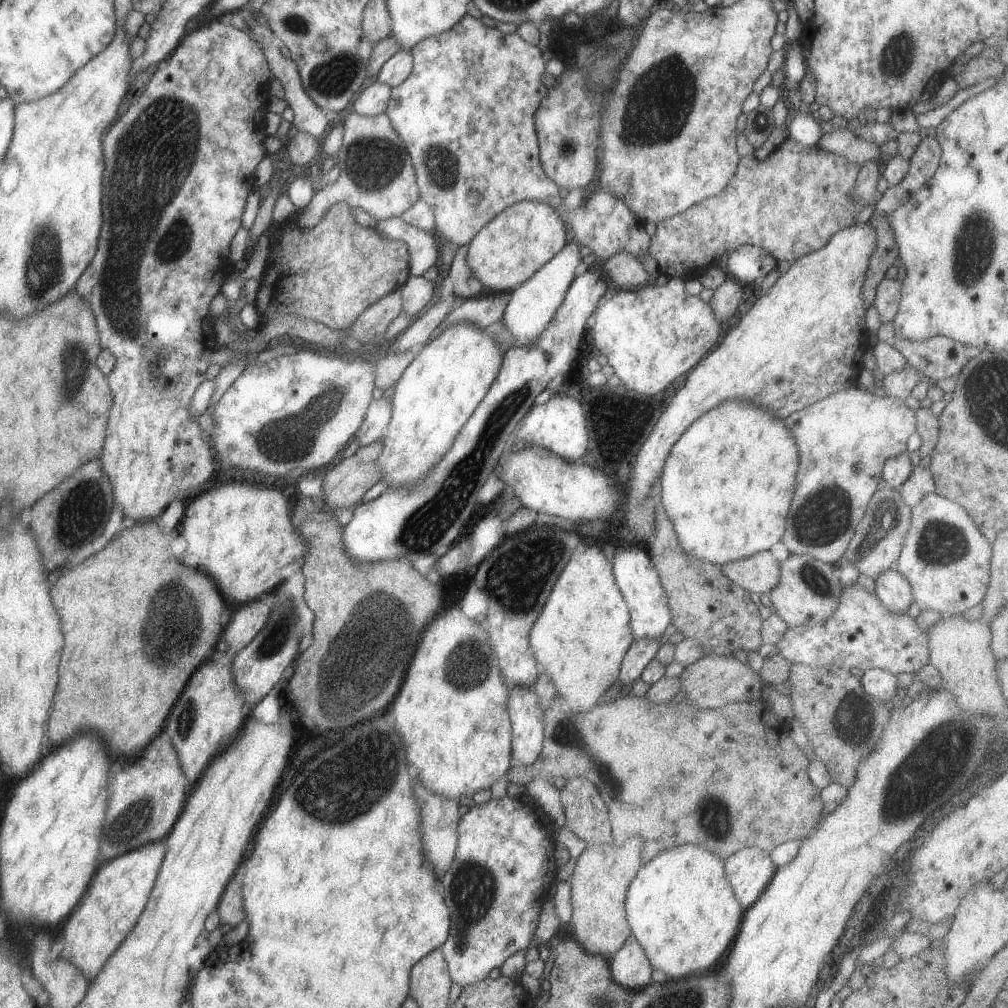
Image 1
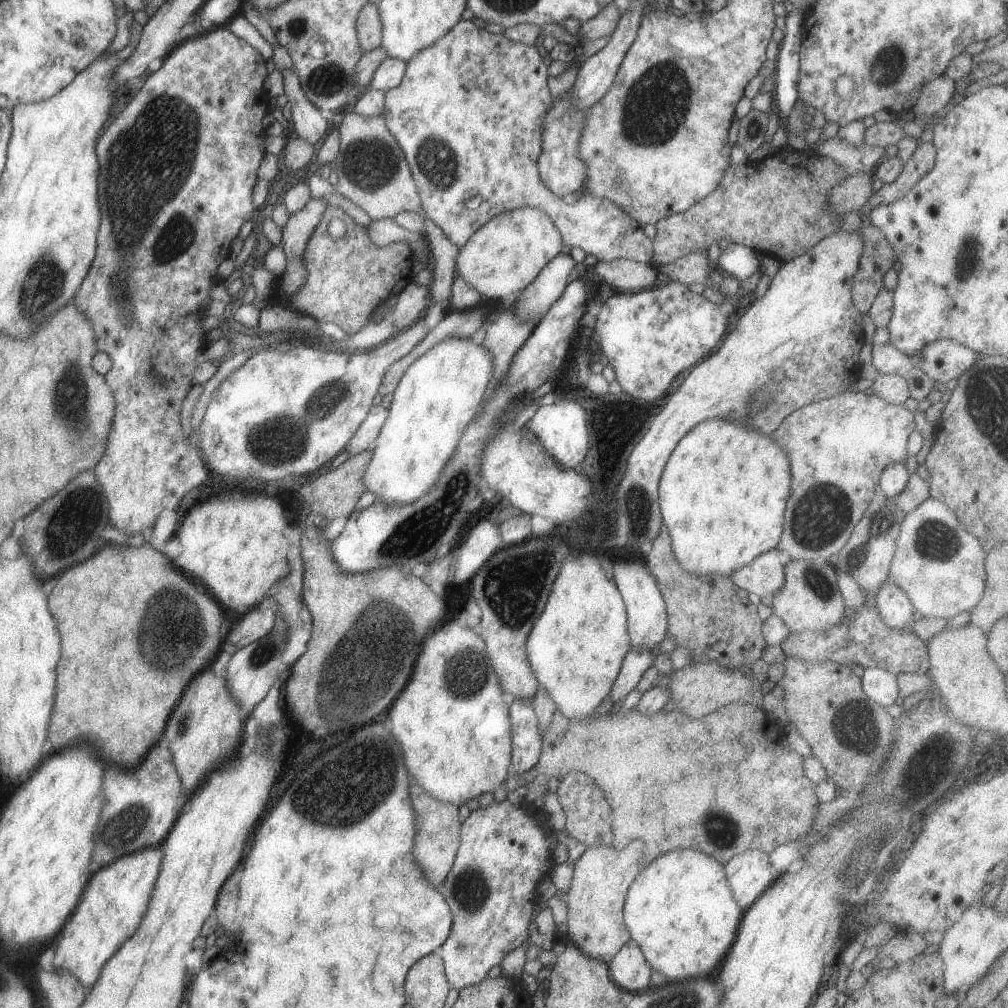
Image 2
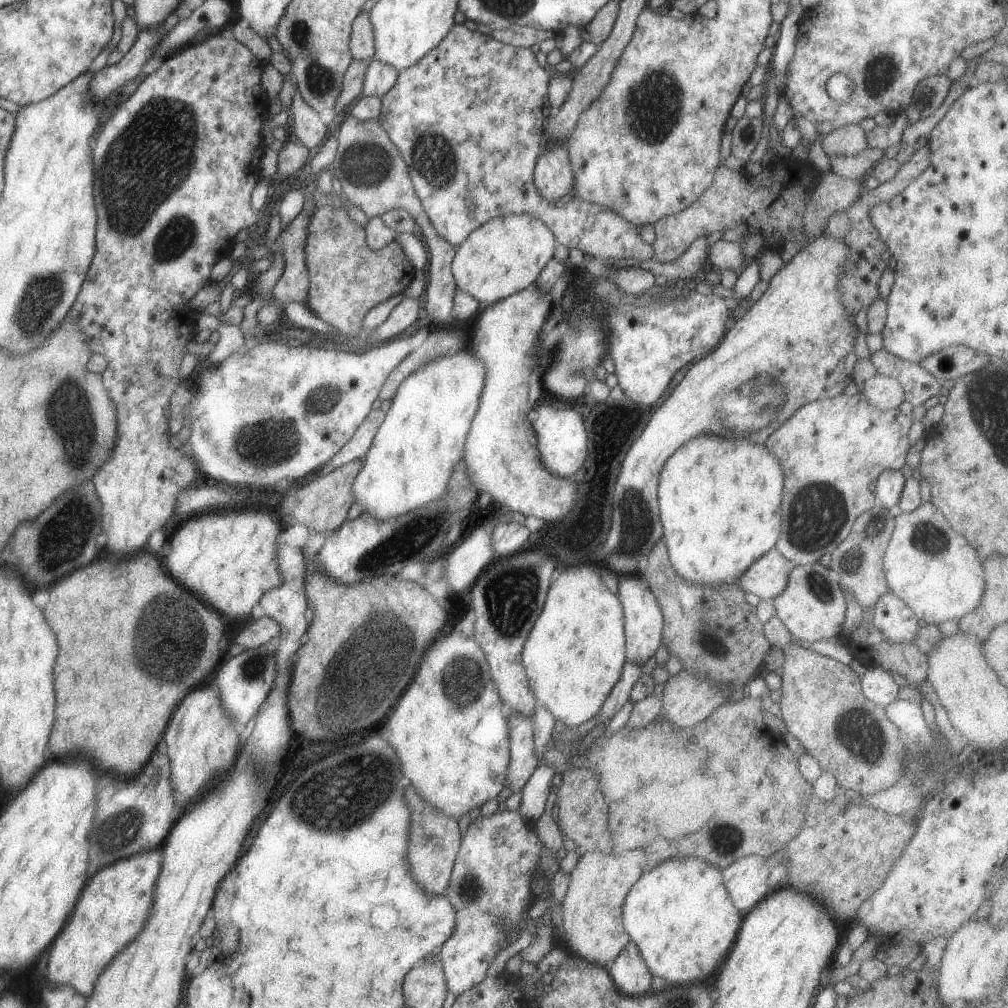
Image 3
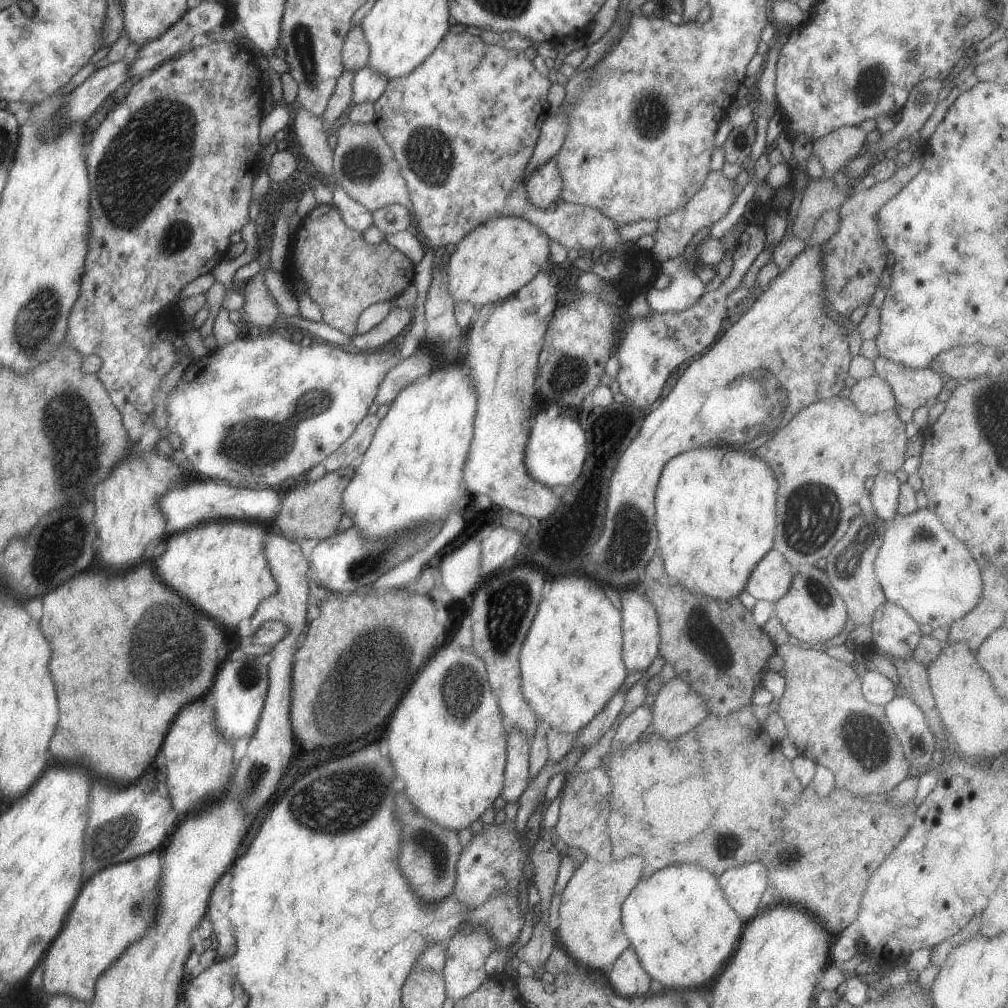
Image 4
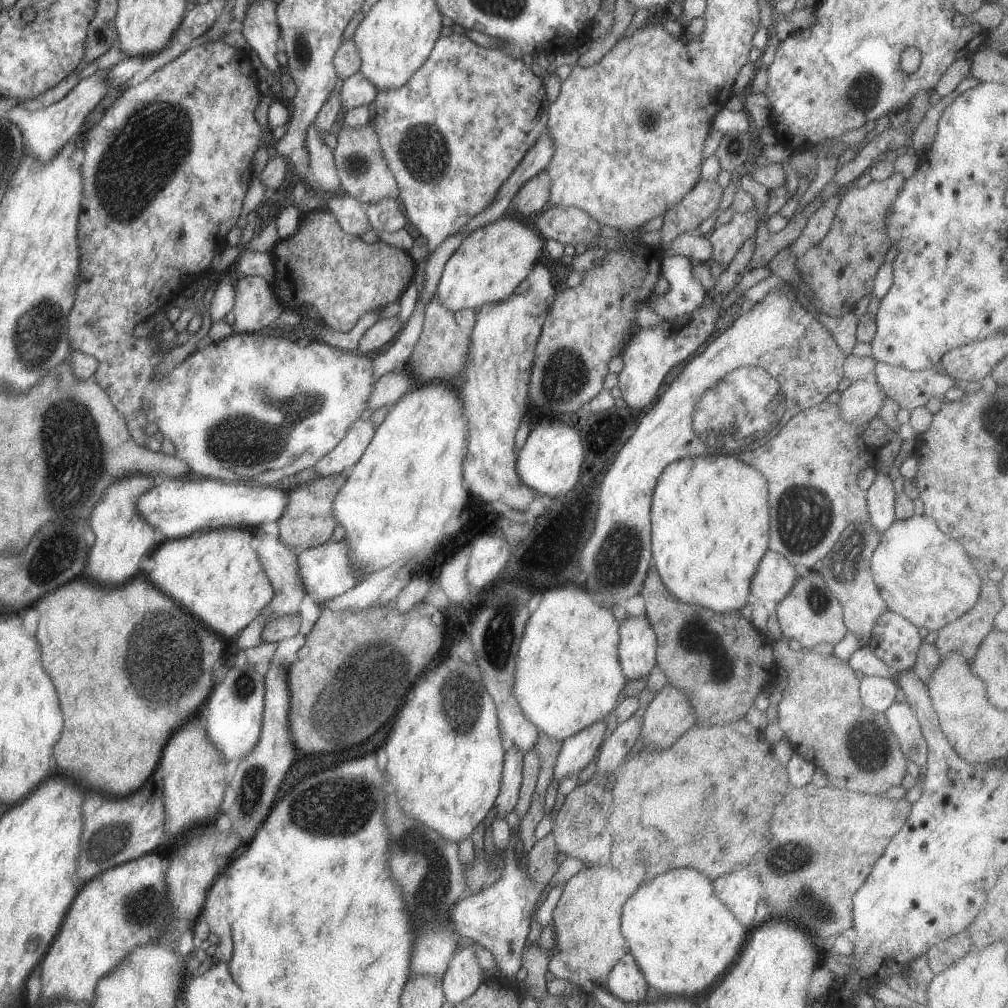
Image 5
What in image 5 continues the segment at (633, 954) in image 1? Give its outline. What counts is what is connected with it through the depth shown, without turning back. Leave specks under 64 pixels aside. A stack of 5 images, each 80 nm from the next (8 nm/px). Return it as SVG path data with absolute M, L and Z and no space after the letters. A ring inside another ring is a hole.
M628 951L610 971L604 987L624 1002L644 1002L649 984L636 959Z

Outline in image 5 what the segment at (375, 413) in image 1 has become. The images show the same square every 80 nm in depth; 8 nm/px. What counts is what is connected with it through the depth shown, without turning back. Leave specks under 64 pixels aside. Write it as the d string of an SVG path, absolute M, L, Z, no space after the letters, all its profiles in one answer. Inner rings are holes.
M371 419L356 421L345 439L315 464L319 478L340 474L348 468L351 469L364 454L374 435L374 424Z

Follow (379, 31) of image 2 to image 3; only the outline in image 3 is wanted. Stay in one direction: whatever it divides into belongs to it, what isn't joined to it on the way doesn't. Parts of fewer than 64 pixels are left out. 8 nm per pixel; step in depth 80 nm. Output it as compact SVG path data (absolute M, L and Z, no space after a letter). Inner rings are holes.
M362 11L351 26L349 47L352 56L358 60L370 61L375 55L375 36L369 12Z

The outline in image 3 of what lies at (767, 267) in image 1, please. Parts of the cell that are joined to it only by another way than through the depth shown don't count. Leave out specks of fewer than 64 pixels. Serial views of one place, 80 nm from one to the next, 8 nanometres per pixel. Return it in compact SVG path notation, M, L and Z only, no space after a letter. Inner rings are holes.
M720 239L709 247L708 260L712 267L723 271L734 271L740 276L745 268L745 254L741 242L728 242Z

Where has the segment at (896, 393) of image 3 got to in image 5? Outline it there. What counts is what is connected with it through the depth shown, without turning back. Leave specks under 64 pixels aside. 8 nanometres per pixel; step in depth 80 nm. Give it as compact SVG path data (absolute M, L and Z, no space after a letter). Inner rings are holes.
M876 380L854 381L843 391L838 404L841 415L851 425L859 425L878 416L885 398Z

